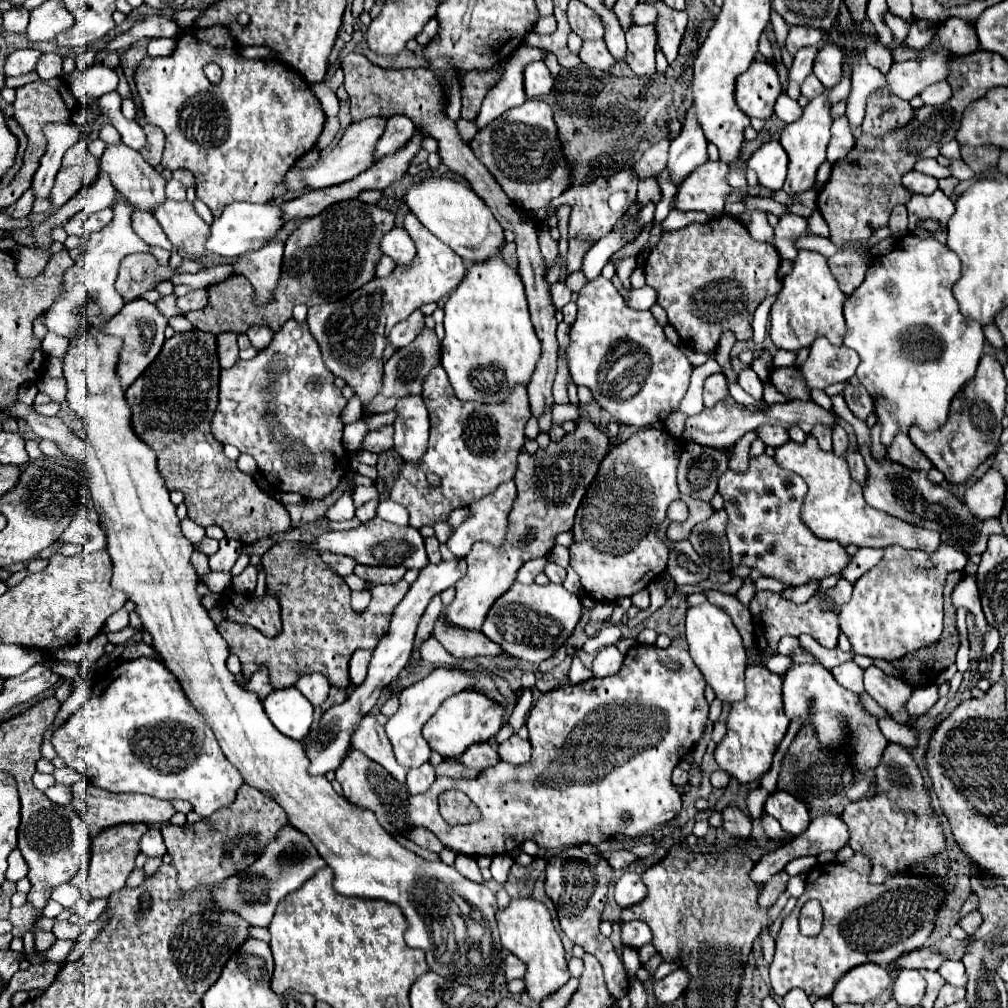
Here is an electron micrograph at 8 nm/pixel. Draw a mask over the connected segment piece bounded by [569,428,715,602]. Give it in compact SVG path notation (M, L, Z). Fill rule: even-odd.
M645 428L623 444L611 448L607 458L603 458L601 468L577 510L573 526L575 544L569 548L571 566L593 600L599 602L601 598L611 602L647 588L665 572L671 546L679 540L687 540L695 524L705 522L715 512L711 504L683 494L683 502L689 506L687 522L671 524L665 540L657 538L667 506L681 498L677 488L677 464L681 452L681 438L673 438L665 430Z

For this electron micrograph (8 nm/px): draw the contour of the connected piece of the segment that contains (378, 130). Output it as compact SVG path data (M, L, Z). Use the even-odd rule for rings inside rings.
M365 118L365 120L359 120L359 122L351 122L343 134L343 138L339 140L339 144L325 156L321 158L315 166L307 168L305 170L305 182L307 182L307 188L311 190L317 190L317 188L327 188L327 186L335 186L335 184L341 184L341 182L347 182L347 180L353 180L355 176L359 176L361 172L365 172L373 160L375 160L375 144L377 140L383 136L383 130L385 130L385 118Z

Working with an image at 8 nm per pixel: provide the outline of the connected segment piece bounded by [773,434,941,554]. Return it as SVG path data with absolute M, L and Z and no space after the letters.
M811 434L803 444L787 440L783 446L775 450L773 458L775 462L779 462L779 466L799 474L807 482L809 492L805 496L801 516L803 516L803 524L817 538L837 540L841 546L855 544L855 546L869 546L869 548L885 548L891 544L899 544L901 548L923 550L927 554L933 554L939 548L941 544L939 532L915 528L899 518L891 518L867 506L867 502L863 500L863 490L847 470L845 458L839 458L833 452L823 452Z

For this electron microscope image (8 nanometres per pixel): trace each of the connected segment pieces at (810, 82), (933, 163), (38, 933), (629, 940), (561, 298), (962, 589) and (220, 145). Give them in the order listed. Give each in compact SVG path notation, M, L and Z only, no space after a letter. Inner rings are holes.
M813 74L807 76L805 82L801 84L801 94L803 94L805 98L809 98L809 100L811 100L811 98L817 98L819 94L823 94L823 90L825 90L823 84L821 84Z
M935 158L919 160L919 162L915 164L915 170L923 172L923 174L929 174L929 176L933 176L933 178L947 178L947 176L951 176L951 170L949 170L949 168L939 166Z
M35 926L31 928L31 932L33 932L33 938L35 938L35 950L39 950L39 952L51 948L51 944L57 940L53 932L45 932L45 930L39 930Z
M633 920L633 922L623 922L623 932L621 932L621 938L623 938L623 944L625 946L633 946L633 948L641 948L643 944L651 942L651 928L641 922L641 920Z
M559 280L551 286L551 298L553 298L555 308L563 308L567 302L571 302L571 290L567 288L565 282Z
M965 574L959 584L955 586L953 594L951 594L951 600L955 602L955 606L959 608L967 608L973 618L975 618L975 624L981 632L987 632L987 620L983 616L983 610L981 610L981 602L979 602L979 590L977 590L977 582L975 582L975 576L971 574Z
M191 26L177 38L177 48L171 56L145 58L135 74L145 118L149 124L159 126L167 138L161 166L167 170L189 170L195 178L197 198L209 206L215 218L231 202L263 204L279 200L287 192L283 182L287 170L315 148L327 118L309 82L295 68L281 64L277 58L245 60L237 56L237 50L227 28L213 26L201 30ZM209 62L219 64L223 70L219 84L211 84L203 72L203 66Z

